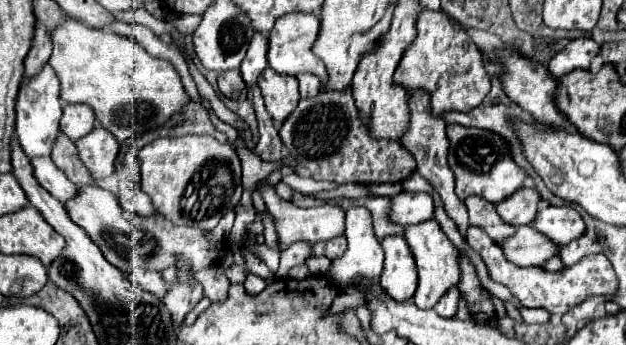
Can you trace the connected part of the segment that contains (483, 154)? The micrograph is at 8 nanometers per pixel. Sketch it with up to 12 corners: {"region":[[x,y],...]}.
{"region":[[447,126],[455,194],[497,204],[527,172],[505,138]]}

